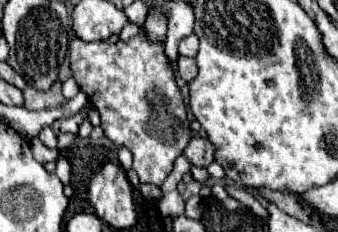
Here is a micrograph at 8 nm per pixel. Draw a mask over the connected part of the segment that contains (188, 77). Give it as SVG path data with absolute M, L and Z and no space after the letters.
M186 56L178 58L178 70L180 70L180 76L186 82L192 82L196 78L196 74L198 74L198 66L196 66L194 58L186 58Z

